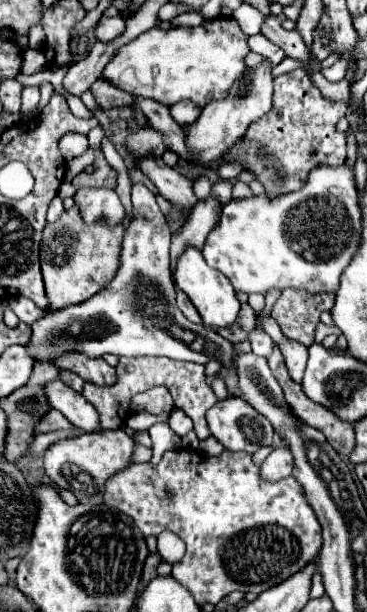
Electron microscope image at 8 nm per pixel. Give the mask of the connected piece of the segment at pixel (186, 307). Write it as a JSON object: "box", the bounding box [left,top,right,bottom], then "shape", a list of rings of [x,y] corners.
{"box":[178,293,202,323],"shape":[[[178,293],[178,307],[180,307],[180,311],[184,313],[184,317],[186,317],[188,321],[192,321],[192,323],[202,323],[200,315],[196,313],[196,307],[188,301],[188,297],[184,297],[184,293]]]}

